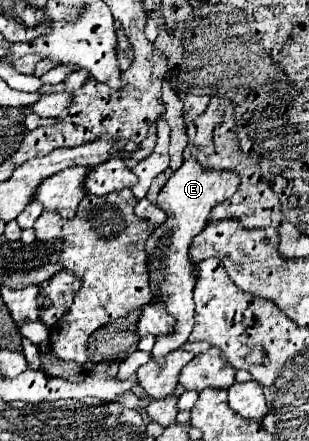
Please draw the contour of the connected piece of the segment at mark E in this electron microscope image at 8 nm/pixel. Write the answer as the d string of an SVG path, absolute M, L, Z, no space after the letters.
M192 156L184 160L184 164L170 176L158 194L158 206L168 214L168 220L154 230L150 240L146 242L148 266L150 266L150 282L154 292L158 294L160 304L166 304L168 312L176 318L176 326L172 333L156 337L152 355L158 364L164 364L164 358L173 350L180 348L188 341L194 326L194 278L196 268L188 260L188 246L196 234L200 234L208 222L210 210L230 198L240 184L240 176L234 170L206 170Z

